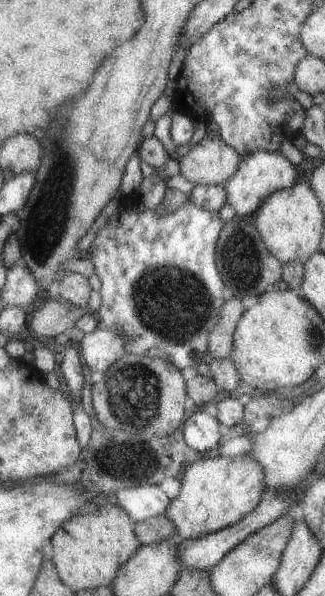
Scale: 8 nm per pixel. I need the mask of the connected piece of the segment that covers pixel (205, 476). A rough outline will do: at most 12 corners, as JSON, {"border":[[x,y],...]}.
{"border":[[248,453],[182,472],[163,515],[183,540],[232,526],[267,487]]}

